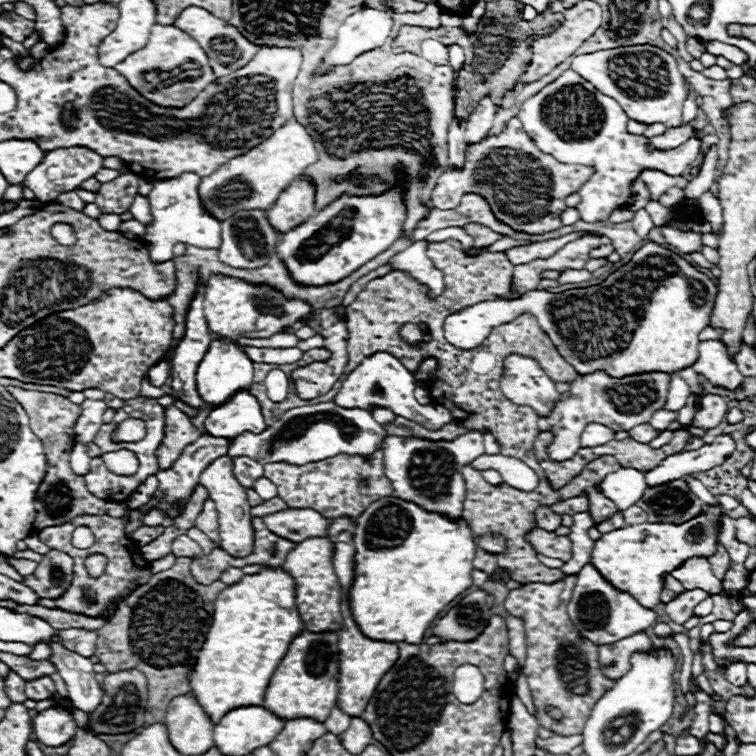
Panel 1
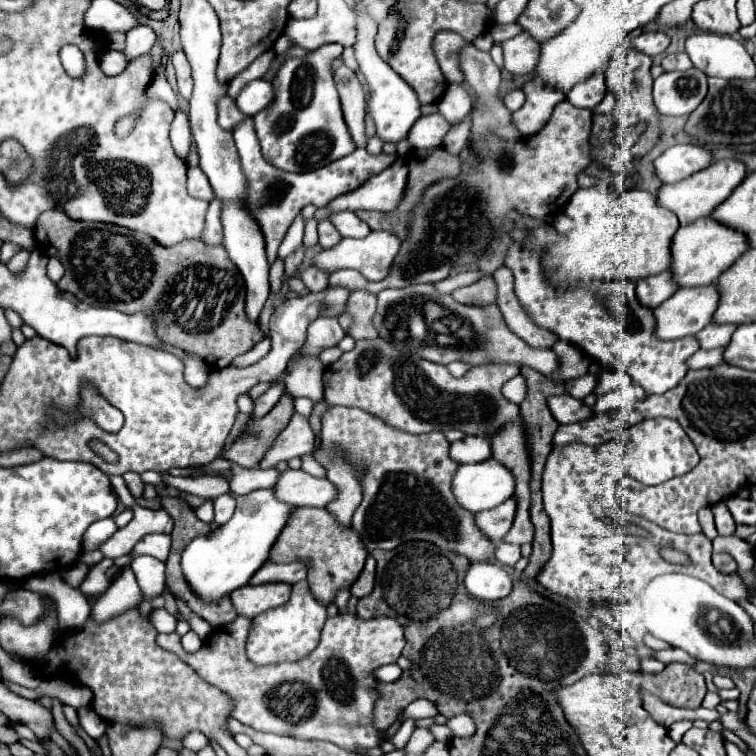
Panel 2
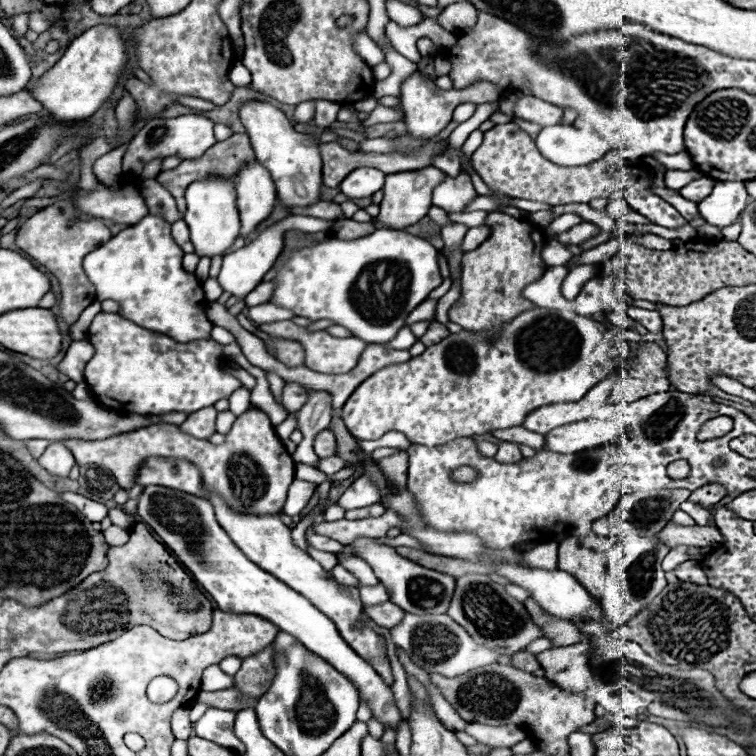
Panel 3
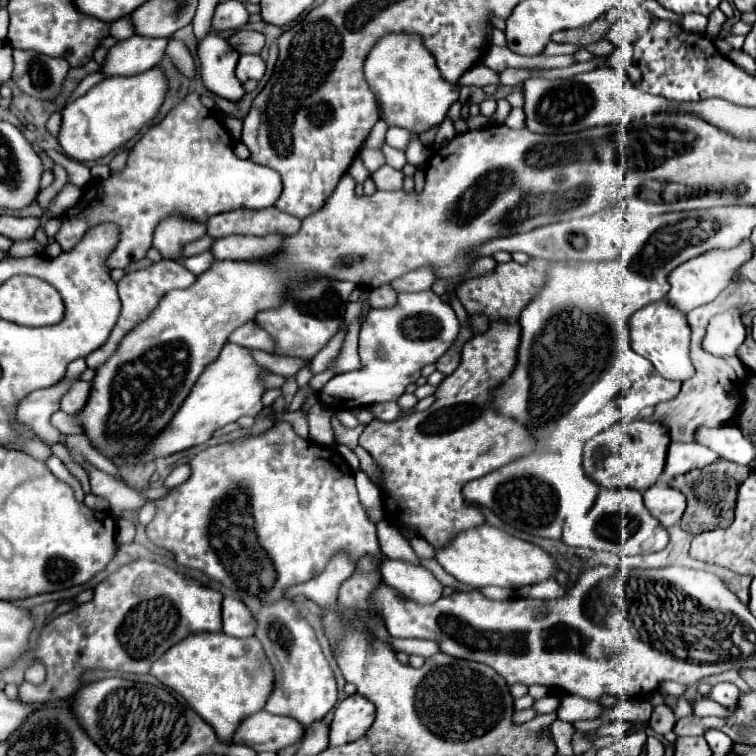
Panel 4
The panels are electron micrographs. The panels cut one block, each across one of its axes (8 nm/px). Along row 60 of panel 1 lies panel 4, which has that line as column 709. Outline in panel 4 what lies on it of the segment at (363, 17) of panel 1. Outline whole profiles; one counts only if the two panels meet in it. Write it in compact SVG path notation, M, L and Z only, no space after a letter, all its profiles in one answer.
M736 308L716 314L706 330L704 348L716 356L736 356L740 344L746 338L746 326L742 324Z

